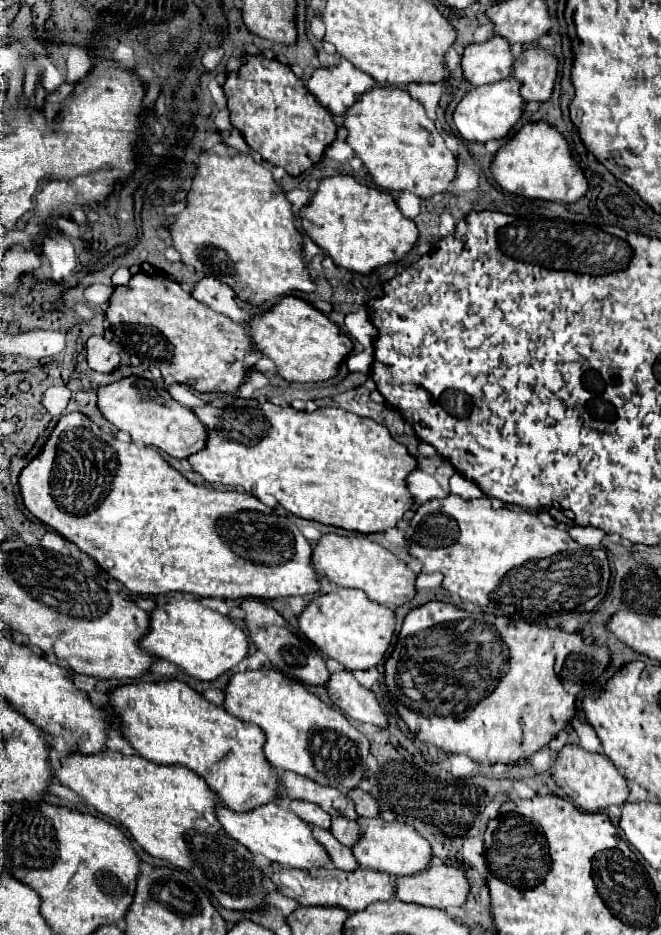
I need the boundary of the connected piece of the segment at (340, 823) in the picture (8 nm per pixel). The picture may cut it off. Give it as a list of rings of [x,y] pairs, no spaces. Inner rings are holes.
[[[333,817],[333,825],[331,825],[331,833],[347,847],[353,847],[359,837],[361,837],[361,829],[357,821],[351,821],[347,817]]]

